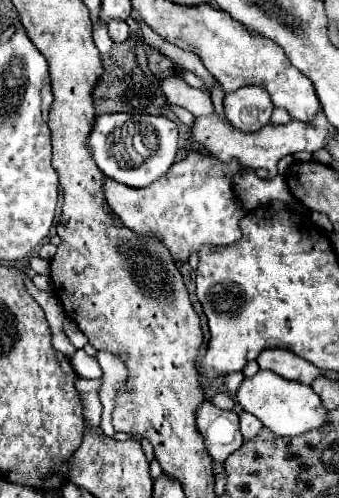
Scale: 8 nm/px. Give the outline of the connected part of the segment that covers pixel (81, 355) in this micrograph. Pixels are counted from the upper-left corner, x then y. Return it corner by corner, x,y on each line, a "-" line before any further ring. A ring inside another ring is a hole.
79,349
79,351
73,355
71,363
73,363
75,373
77,373
79,377
83,377
83,379
99,379
99,377
101,377
101,367
97,365
95,357
89,357
83,349

